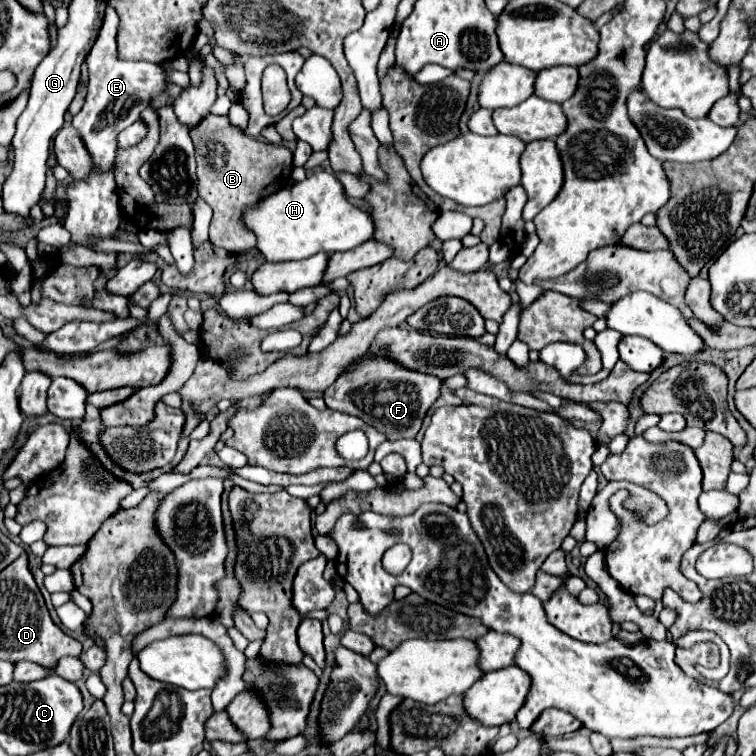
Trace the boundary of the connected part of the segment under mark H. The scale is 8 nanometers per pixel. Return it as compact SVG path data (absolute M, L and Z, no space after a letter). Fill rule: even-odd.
M316 171L310 177L306 177L300 183L294 183L292 189L280 189L266 199L262 199L258 205L250 207L244 213L244 223L248 225L250 231L258 237L258 251L268 259L268 261L292 261L292 259L306 259L314 253L336 253L336 251L350 251L364 241L374 237L374 221L372 215L360 211L354 207L344 193L342 183L326 171Z

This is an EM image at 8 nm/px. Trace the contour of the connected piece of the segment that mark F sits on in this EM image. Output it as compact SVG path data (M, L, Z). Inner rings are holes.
M372 359L372 363L362 361L352 371L346 371L346 375L340 375L336 383L324 391L324 401L330 409L354 415L384 433L388 441L396 441L416 437L426 411L440 397L440 389L442 379L404 371L404 367L388 363L388 359Z

